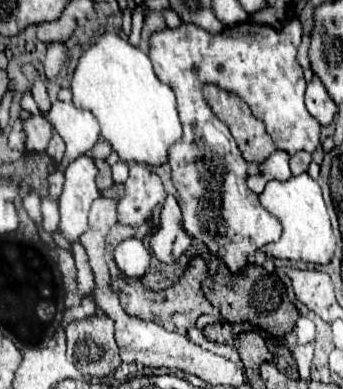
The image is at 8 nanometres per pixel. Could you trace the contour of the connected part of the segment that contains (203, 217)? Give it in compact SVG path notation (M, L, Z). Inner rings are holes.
M292 19L290 23L284 25L284 29L276 31L268 25L258 25L258 23L240 23L238 27L226 27L222 35L210 35L208 31L192 25L192 23L182 23L176 29L162 29L150 35L148 45L150 45L150 59L154 65L154 71L160 81L166 81L178 99L178 115L180 123L184 129L182 141L170 149L170 167L172 167L172 181L178 191L178 205L182 209L182 229L208 247L212 255L216 255L234 275L242 275L244 269L254 263L254 255L268 243L278 241L282 235L282 223L278 217L274 217L270 211L266 211L260 205L260 197L252 193L246 185L248 173L246 173L246 161L230 135L228 127L212 113L208 103L202 97L202 87L204 83L216 83L218 87L236 93L242 97L252 113L264 121L268 135L276 143L278 149L288 151L290 155L298 151L308 151L314 153L316 147L320 145L320 129L322 125L306 111L304 107L304 91L306 91L306 81L302 75L302 67L296 59L298 47L302 41L302 23L300 19Z

